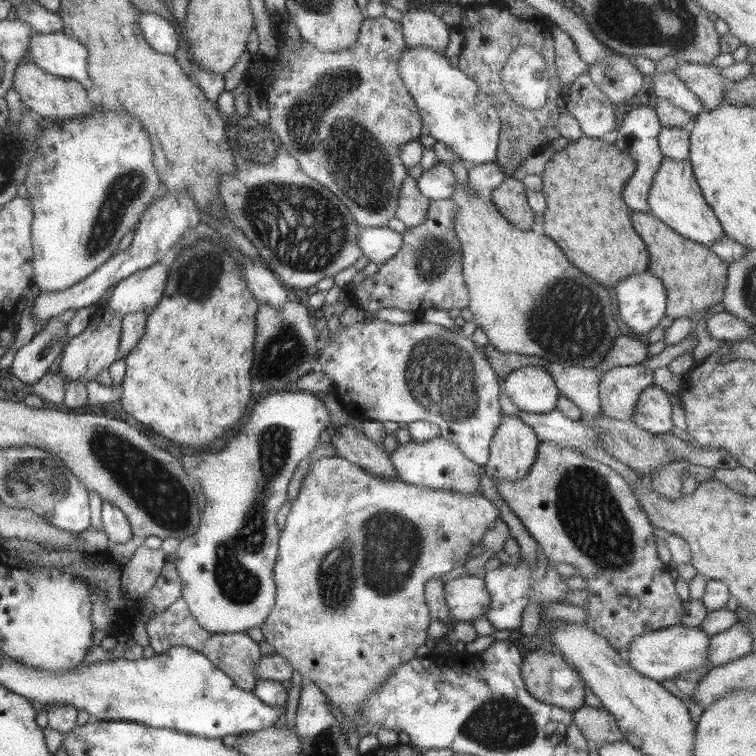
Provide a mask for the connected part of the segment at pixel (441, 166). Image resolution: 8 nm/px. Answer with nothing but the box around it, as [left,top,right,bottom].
[416,162,455,201]

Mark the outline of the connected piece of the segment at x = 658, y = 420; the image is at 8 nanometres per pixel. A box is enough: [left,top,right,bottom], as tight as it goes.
[632,384,675,435]

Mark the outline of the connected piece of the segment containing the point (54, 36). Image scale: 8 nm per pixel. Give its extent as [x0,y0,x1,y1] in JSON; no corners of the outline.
[29,32,91,90]

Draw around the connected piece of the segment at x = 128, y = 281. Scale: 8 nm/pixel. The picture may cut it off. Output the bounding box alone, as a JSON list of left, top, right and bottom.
[105,261,168,317]

